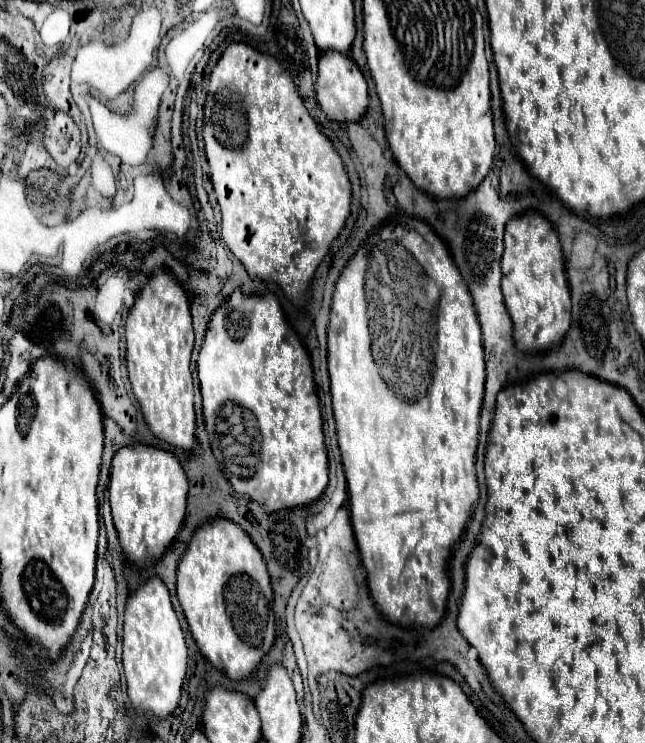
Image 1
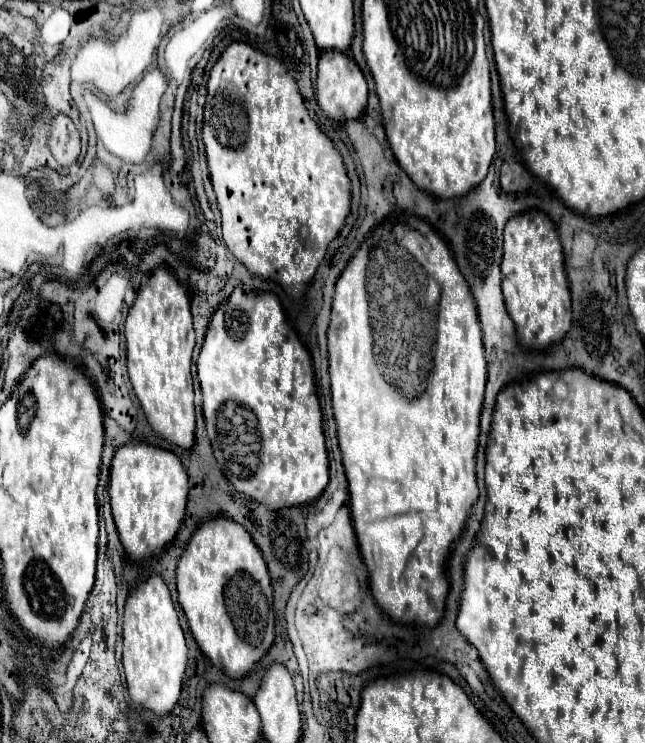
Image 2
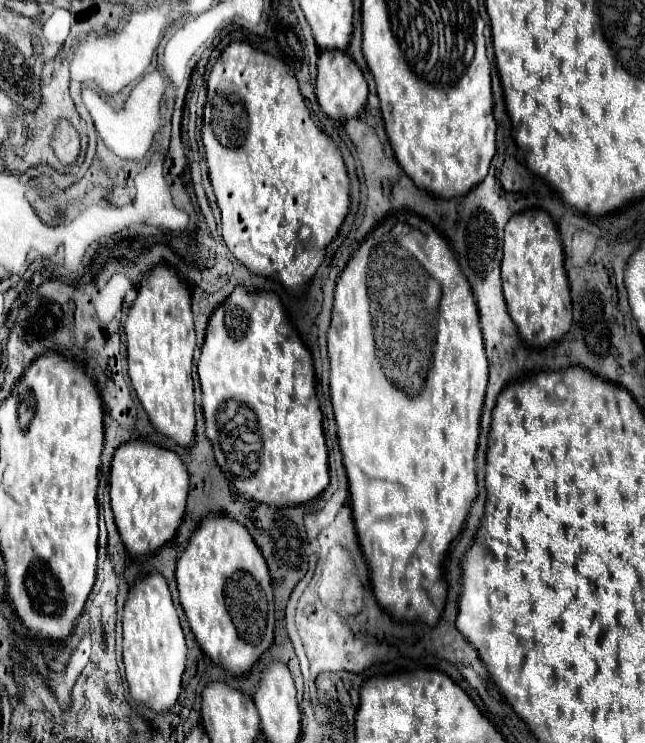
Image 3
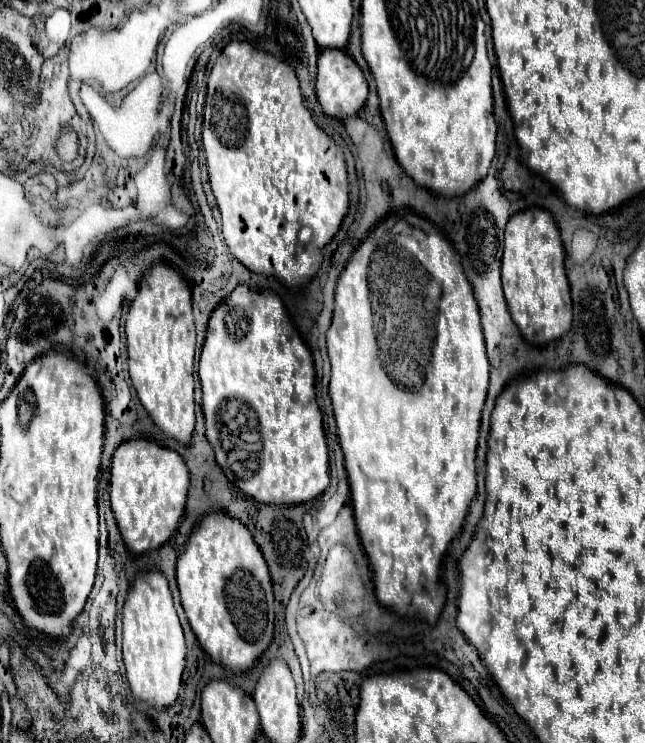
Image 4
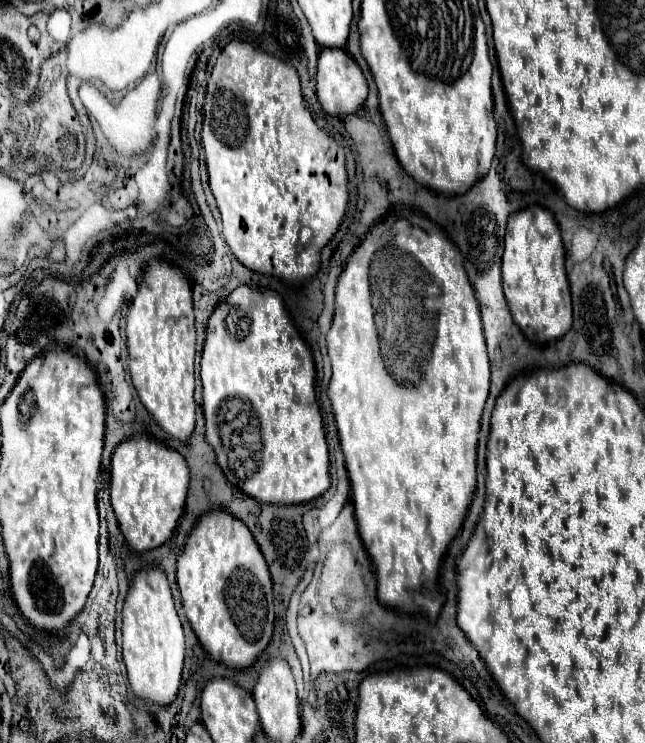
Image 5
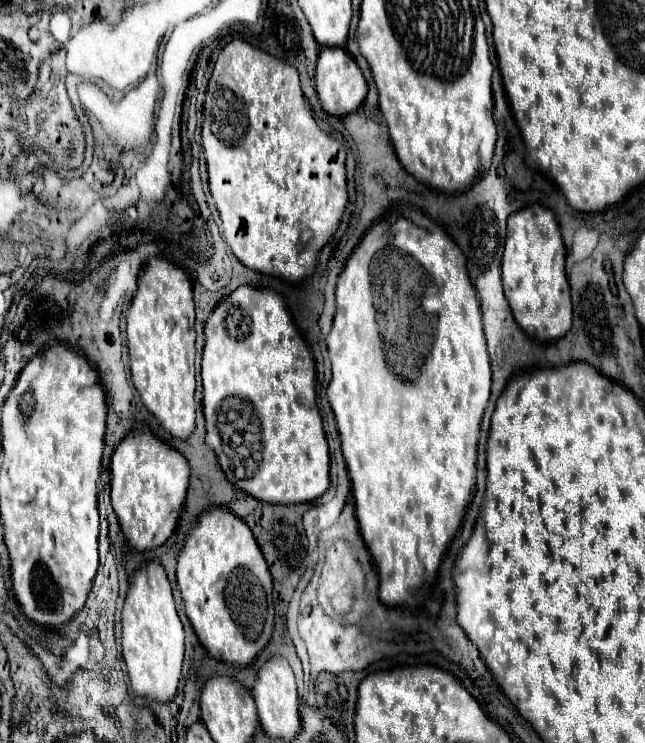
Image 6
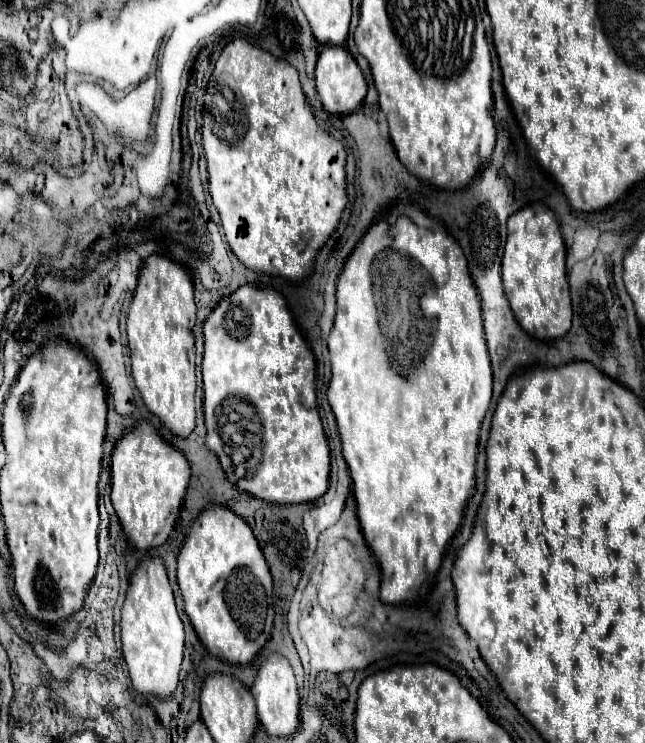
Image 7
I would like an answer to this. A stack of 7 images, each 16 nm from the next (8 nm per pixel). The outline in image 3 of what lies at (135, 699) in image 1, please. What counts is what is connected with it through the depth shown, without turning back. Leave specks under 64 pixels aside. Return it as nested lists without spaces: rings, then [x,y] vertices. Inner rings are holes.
[[[150,574],[138,580],[134,588],[128,592],[122,628],[124,628],[124,670],[132,700],[136,704],[152,708],[158,714],[172,710],[180,696],[182,676],[186,668],[186,644],[168,584],[160,574]]]

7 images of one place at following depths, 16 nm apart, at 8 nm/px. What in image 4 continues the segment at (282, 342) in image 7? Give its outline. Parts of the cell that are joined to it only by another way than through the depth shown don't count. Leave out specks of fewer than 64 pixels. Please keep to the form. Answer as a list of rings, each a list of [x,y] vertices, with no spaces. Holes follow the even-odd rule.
[[[238,286],[226,300],[220,304],[210,320],[208,320],[208,330],[206,330],[206,342],[202,346],[200,362],[198,362],[198,374],[202,382],[202,410],[206,418],[206,438],[214,448],[216,462],[220,464],[222,472],[226,478],[236,486],[238,492],[244,496],[262,502],[262,504],[276,504],[276,506],[296,506],[302,502],[310,502],[318,498],[330,484],[328,476],[328,448],[326,448],[326,438],[324,438],[324,428],[322,428],[322,412],[316,402],[316,392],[314,392],[314,362],[310,350],[304,346],[300,340],[298,332],[294,326],[288,322],[286,312],[282,308],[282,302],[278,296],[262,296],[258,292],[250,292],[246,286]]]

